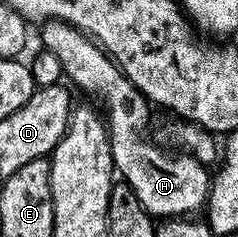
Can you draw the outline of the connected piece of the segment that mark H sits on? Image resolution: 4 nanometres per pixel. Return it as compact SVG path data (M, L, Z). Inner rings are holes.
M64 21L42 22L41 29L43 29L42 48L57 55L57 60L61 62L63 68L64 78L76 90L78 90L77 88L84 89L89 96L96 97L96 99L91 99L98 102L105 114L107 134L111 137L111 154L115 160L118 176L126 181L129 187L133 187L133 195L137 195L137 199L141 199L141 207L145 207L145 211L149 211L151 216L156 219L183 219L188 215L198 214L195 212L198 209L200 212L206 206L207 193L211 189L212 174L209 172L208 166L202 165L189 153L182 151L166 153L157 142L147 138L147 128L151 125L152 106L143 93L133 87L131 80L119 70L119 66L115 64L112 57L107 56L96 41L86 37L80 29L66 25Z

